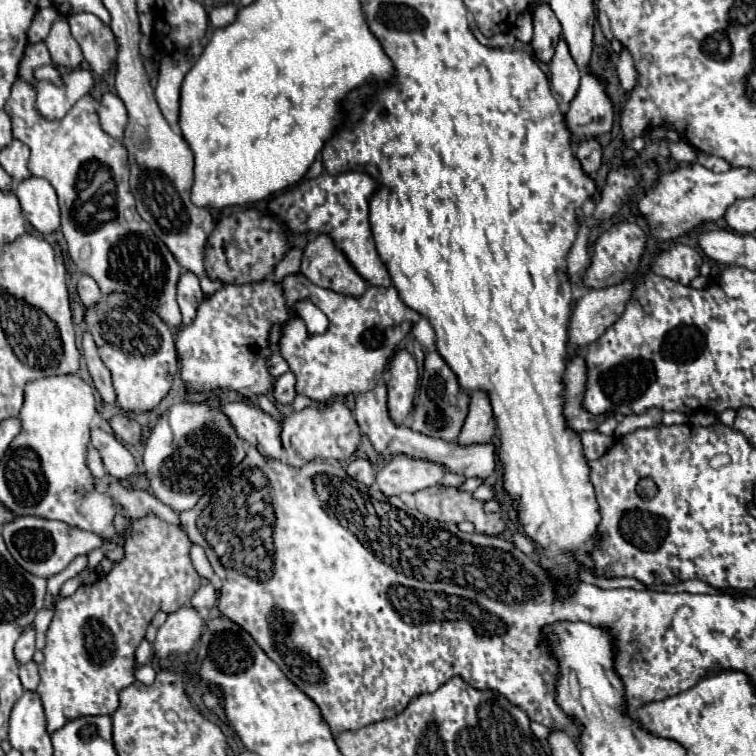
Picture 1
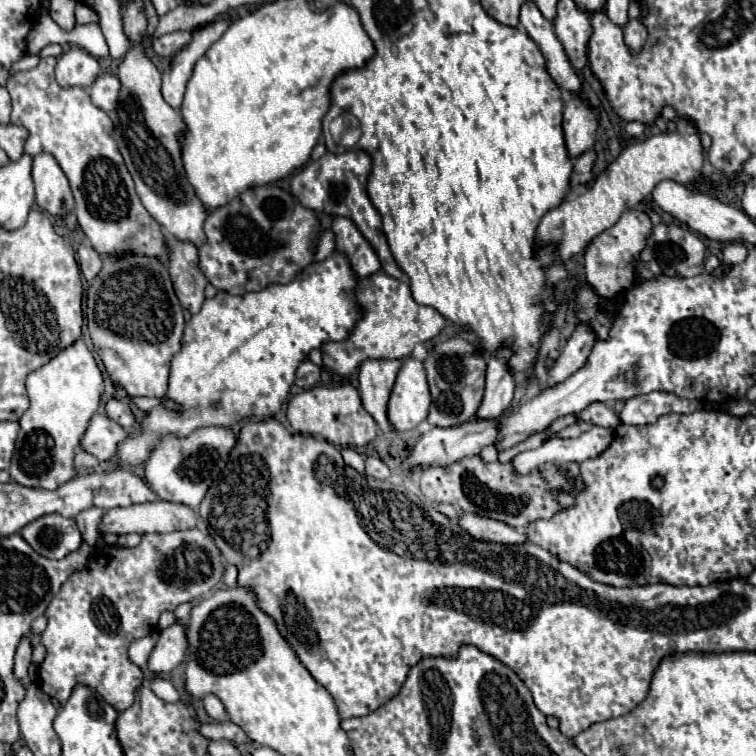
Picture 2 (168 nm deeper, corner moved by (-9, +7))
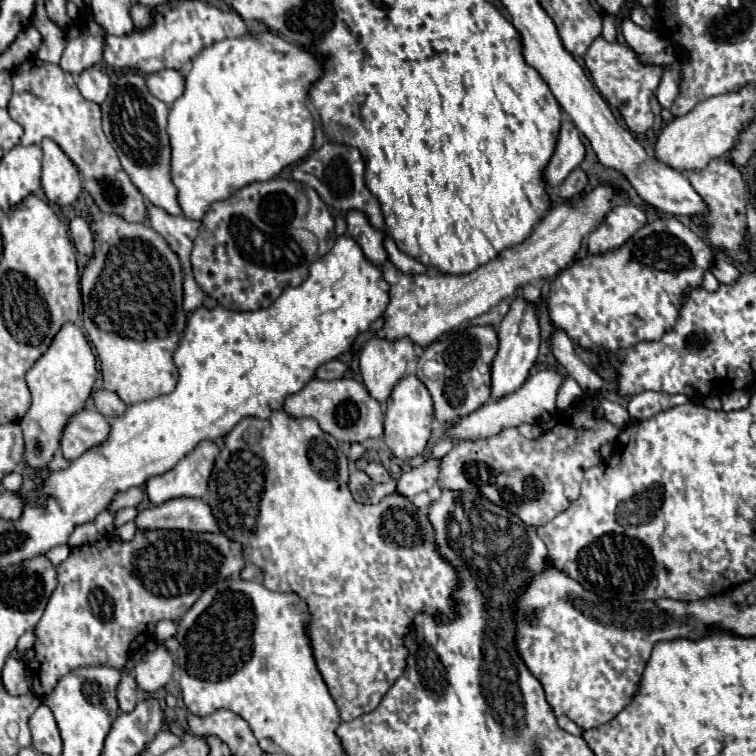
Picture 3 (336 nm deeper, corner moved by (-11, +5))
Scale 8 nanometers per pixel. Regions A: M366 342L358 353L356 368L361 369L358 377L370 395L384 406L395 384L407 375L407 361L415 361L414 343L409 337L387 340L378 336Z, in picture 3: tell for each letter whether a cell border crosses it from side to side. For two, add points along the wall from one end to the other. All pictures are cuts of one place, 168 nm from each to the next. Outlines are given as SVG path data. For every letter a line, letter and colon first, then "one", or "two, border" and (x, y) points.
A: one

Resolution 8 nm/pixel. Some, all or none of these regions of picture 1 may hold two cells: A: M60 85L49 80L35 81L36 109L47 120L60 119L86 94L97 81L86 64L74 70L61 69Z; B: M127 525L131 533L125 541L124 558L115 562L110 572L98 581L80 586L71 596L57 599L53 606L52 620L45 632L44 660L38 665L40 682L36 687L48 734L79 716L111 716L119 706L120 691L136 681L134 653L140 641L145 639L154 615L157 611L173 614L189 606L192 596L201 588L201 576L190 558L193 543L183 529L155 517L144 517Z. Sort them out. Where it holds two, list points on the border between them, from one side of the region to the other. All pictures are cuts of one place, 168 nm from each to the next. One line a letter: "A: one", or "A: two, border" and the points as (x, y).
A: one
B: one

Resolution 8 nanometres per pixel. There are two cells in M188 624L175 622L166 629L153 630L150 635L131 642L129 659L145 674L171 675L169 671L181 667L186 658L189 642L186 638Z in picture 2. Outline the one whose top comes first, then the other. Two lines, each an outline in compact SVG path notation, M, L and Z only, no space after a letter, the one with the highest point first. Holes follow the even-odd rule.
M175 622L160 630L158 641L148 661L149 675L171 675L169 671L181 667L186 658L189 642L186 638L188 624Z
M157 629L153 630L150 635L132 641L128 649L129 659L131 659L135 665L139 666L145 674L149 673L147 664L149 656L153 648L155 648L155 644L157 644L158 634L159 631Z

